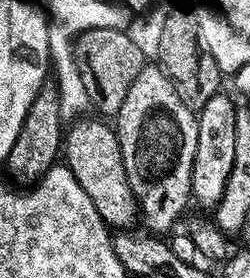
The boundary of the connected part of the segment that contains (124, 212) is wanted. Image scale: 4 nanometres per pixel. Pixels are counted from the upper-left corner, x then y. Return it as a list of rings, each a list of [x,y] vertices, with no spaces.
[[[95,118],[80,119],[69,131],[67,128],[63,132],[62,159],[109,228],[132,229],[138,223],[138,205],[129,189],[118,137],[109,124],[108,127],[104,124],[107,122],[103,118]]]

